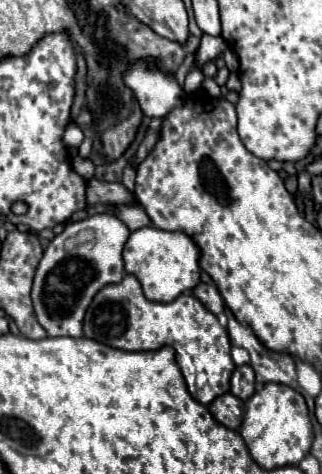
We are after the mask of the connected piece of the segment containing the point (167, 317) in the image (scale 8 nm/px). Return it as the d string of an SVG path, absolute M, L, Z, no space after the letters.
M125 275L119 283L105 285L93 297L85 313L83 331L85 337L123 351L155 351L171 345L189 393L203 405L209 405L215 397L229 391L235 363L229 355L231 343L227 329L221 327L219 319L211 311L205 311L205 305L191 293L183 293L171 303L155 303L145 299L135 275Z

